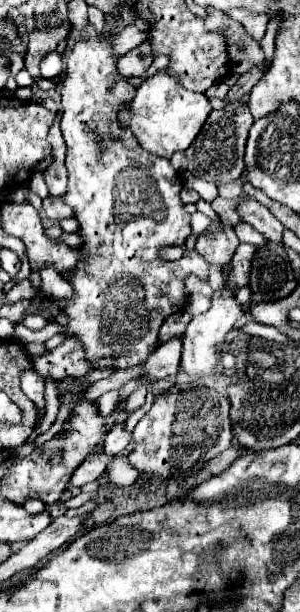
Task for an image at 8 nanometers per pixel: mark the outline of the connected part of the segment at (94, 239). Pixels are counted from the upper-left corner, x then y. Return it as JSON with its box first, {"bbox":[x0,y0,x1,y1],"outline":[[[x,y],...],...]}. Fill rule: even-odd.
{"bbox":[30,25,208,369],"outline":[[[86,25],[80,31],[66,67],[66,79],[62,87],[62,121],[60,129],[66,141],[66,169],[68,169],[68,191],[64,201],[74,209],[74,217],[80,223],[80,235],[84,239],[82,249],[88,253],[86,261],[80,261],[78,267],[70,273],[70,283],[74,287],[74,299],[70,301],[44,301],[42,305],[30,305],[30,313],[40,313],[48,321],[56,321],[66,325],[66,335],[76,337],[86,347],[86,357],[94,363],[96,369],[102,367],[132,367],[156,349],[158,329],[164,317],[184,309],[188,291],[184,287],[184,277],[188,273],[198,273],[202,281],[208,279],[208,265],[204,259],[192,249],[186,251],[182,261],[168,263],[158,257],[158,251],[168,245],[186,245],[186,239],[192,235],[190,213],[184,209],[180,201],[182,177],[172,167],[168,159],[158,159],[138,147],[138,141],[130,131],[122,131],[118,127],[118,115],[122,107],[134,97],[136,87],[130,79],[122,77],[114,55],[114,39],[116,35],[110,31],[96,33],[94,25]]]}

